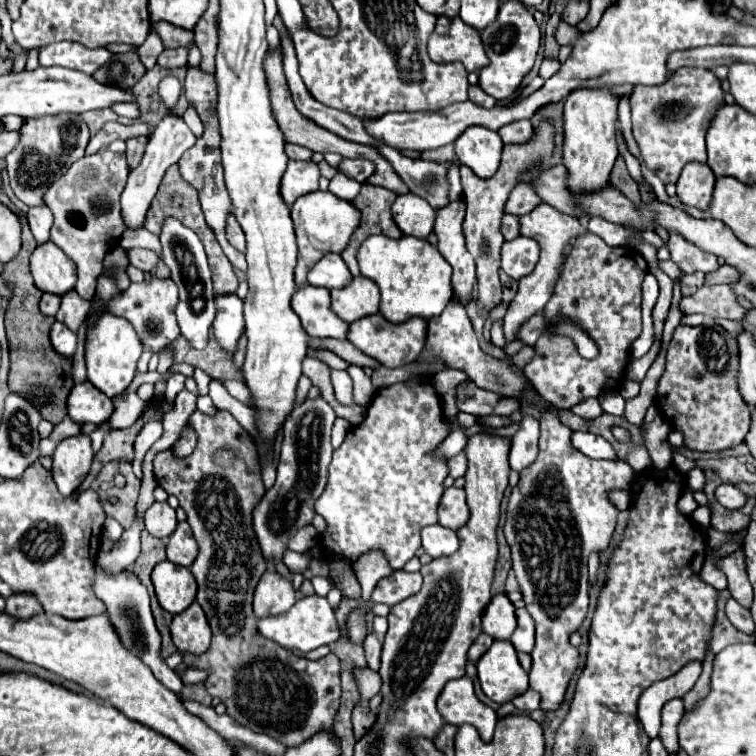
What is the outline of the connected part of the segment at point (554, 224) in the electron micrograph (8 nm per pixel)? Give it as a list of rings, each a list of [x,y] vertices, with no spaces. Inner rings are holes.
[[[539,204],[539,208],[535,208],[533,212],[521,216],[521,234],[539,242],[539,246],[541,246],[541,258],[539,258],[535,270],[519,280],[519,290],[517,290],[513,302],[509,304],[507,312],[505,312],[505,318],[503,318],[503,334],[505,334],[505,340],[507,342],[513,342],[517,338],[519,328],[533,314],[543,312],[543,308],[549,302],[549,298],[553,296],[553,288],[555,288],[555,284],[559,280],[559,272],[561,272],[563,260],[565,260],[565,248],[577,236],[583,236],[585,232],[587,232],[587,228],[581,226],[577,218],[559,212],[559,210],[551,208],[549,204]]]

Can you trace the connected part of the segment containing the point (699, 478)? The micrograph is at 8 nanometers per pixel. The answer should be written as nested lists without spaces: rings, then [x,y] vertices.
[[[693,468],[691,472],[687,472],[687,482],[689,482],[691,490],[699,490],[705,484],[705,476],[703,476],[703,472],[699,468]]]

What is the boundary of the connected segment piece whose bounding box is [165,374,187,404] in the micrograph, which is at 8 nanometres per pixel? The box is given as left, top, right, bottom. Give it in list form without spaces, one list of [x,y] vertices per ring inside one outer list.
[[[173,374],[169,380],[167,380],[167,392],[165,392],[165,400],[171,404],[173,400],[175,400],[175,396],[177,396],[177,392],[181,392],[183,388],[185,388],[185,376],[179,376],[179,374]]]

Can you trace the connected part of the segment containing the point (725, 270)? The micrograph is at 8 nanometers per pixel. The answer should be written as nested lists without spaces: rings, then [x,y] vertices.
[[[723,264],[721,268],[717,268],[715,272],[709,272],[705,274],[705,284],[729,284],[729,282],[735,282],[739,276],[735,272],[735,268]]]

